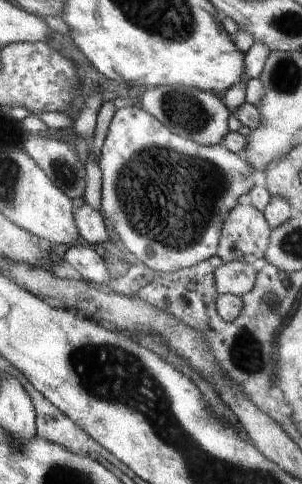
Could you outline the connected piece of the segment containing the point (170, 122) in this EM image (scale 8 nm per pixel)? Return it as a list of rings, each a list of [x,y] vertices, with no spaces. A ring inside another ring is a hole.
[[[184,85],[147,87],[146,92],[140,98],[142,110],[154,116],[160,124],[163,124],[170,132],[203,144],[206,146],[221,145],[224,136],[228,134],[228,116],[230,112],[226,108],[223,98]]]

